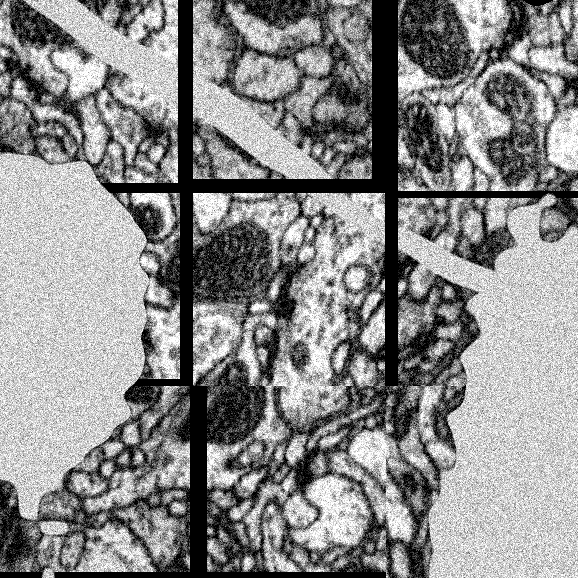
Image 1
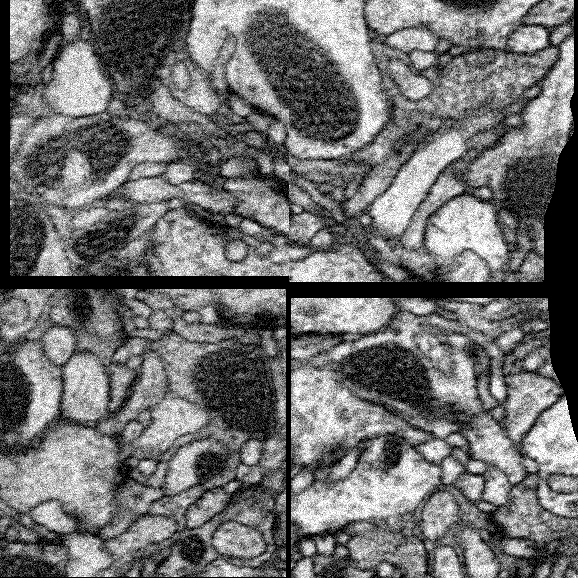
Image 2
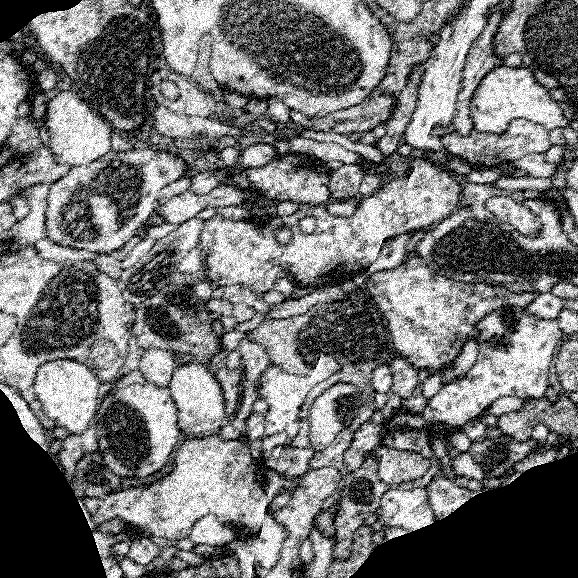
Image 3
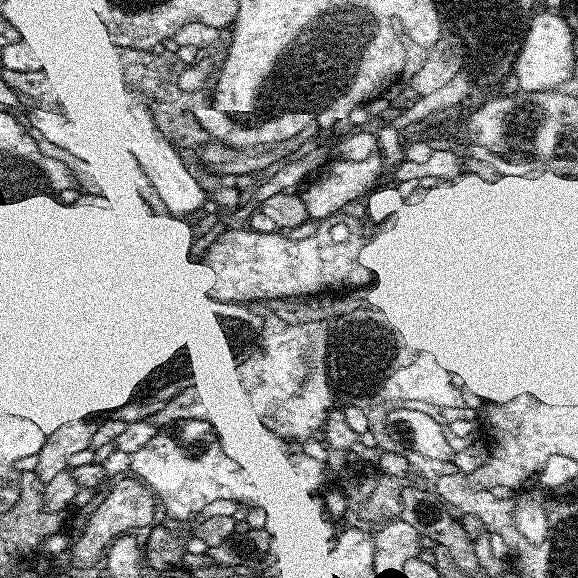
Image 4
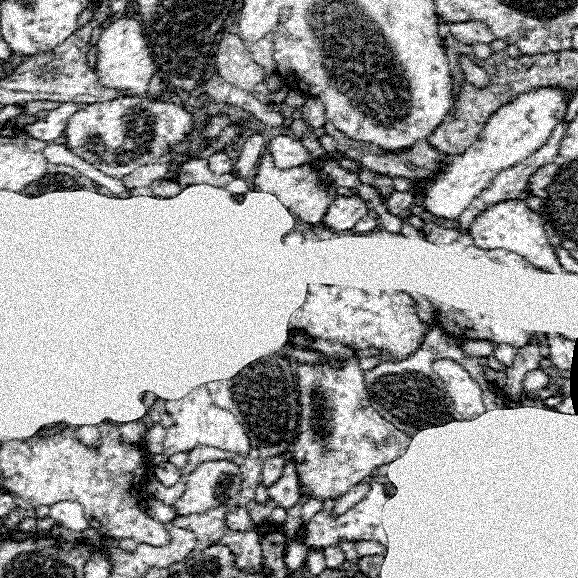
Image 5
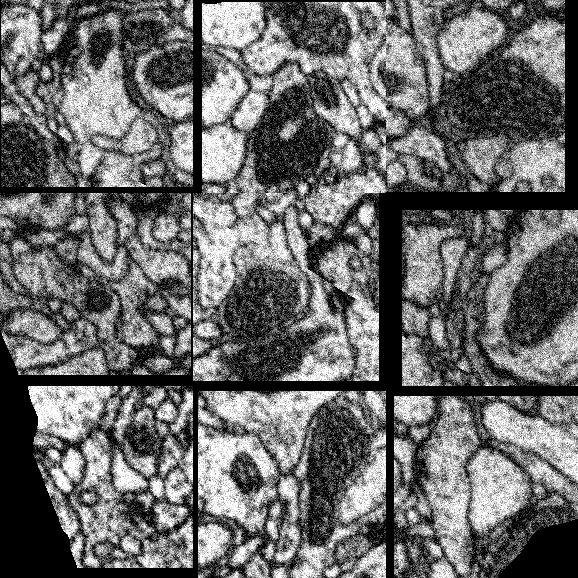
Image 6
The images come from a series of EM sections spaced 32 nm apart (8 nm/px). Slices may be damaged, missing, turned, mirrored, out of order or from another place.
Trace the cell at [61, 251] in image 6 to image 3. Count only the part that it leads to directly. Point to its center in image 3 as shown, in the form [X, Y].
[325, 522]

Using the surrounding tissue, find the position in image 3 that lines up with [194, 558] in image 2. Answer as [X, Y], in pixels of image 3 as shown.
[366, 498]

